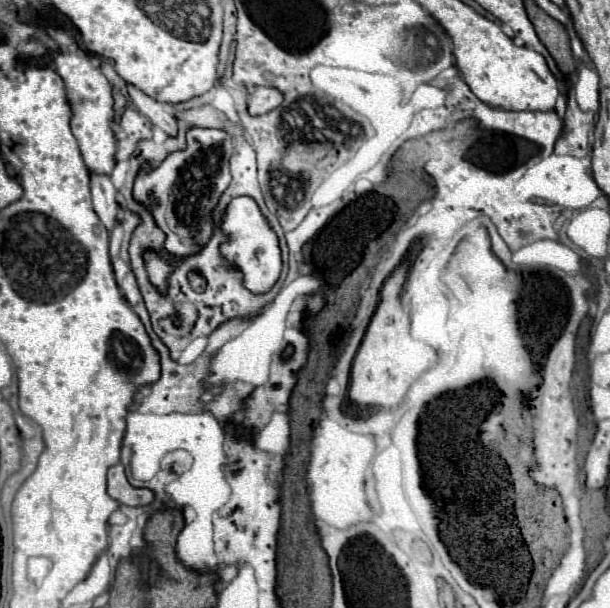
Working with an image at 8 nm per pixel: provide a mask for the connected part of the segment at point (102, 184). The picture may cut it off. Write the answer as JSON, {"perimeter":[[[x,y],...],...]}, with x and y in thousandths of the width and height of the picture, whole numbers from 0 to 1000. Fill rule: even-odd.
{"perimeter":[[[148,286],[148,316],[151,316],[151,336],[154,349],[161,352],[164,365],[184,378],[193,352],[193,332],[190,332],[190,309],[180,299],[180,289],[174,286]]]}

